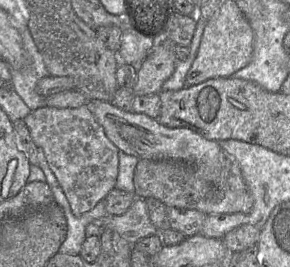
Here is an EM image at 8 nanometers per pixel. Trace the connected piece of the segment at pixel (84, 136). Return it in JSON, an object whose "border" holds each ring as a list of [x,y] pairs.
{"border":[[[89,106],[61,109],[40,107],[24,119],[35,145],[44,152],[75,217],[92,210],[115,188],[119,168],[119,150],[108,139]]]}

